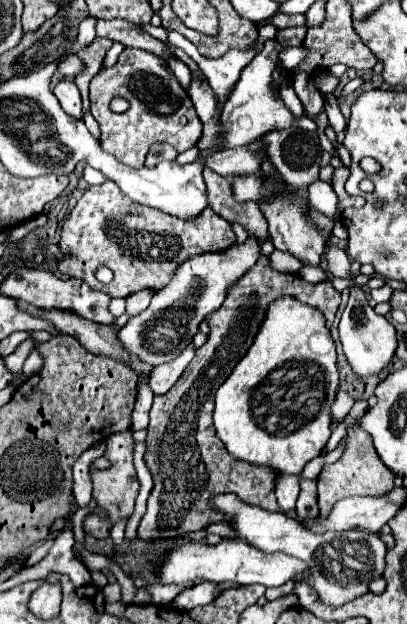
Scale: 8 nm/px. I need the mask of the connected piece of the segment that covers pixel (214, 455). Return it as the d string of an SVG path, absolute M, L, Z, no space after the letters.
M261 256L257 264L231 288L223 306L207 320L211 328L209 340L197 348L195 358L173 388L153 400L149 434L145 440L145 464L153 474L153 490L147 500L147 514L139 524L141 538L175 538L189 530L201 530L211 522L221 522L223 516L209 506L209 496L221 492L235 492L243 502L261 508L279 508L273 494L275 470L233 458L215 436L211 420L219 384L227 380L235 364L245 356L269 302L279 296L295 296L301 302L319 308L325 314L327 326L333 324L335 312L341 304L341 294L333 288L331 280L309 284L297 274L277 272L269 266L269 256Z

